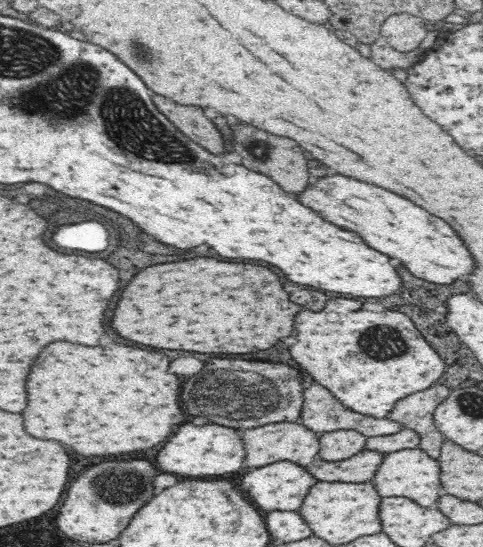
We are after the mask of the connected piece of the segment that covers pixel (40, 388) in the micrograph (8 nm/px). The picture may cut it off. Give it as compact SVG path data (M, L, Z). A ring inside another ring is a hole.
M52 343L40 353L40 357L36 359L36 363L32 367L32 375L28 377L28 407L24 409L24 427L32 437L60 441L84 457L86 455L106 455L106 453L108 455L120 455L120 453L132 453L132 451L144 451L144 449L156 447L158 443L164 443L184 421L184 411L180 407L180 401L178 401L180 379L176 375L168 373L168 365L170 365L170 357L164 353L128 347L128 345L120 345L120 343L110 343L110 345L106 345L106 349L84 347L84 345L76 345L76 343Z

